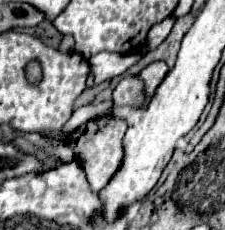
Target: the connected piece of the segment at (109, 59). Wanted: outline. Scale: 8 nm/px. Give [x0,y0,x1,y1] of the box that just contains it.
[88,52,142,85]

